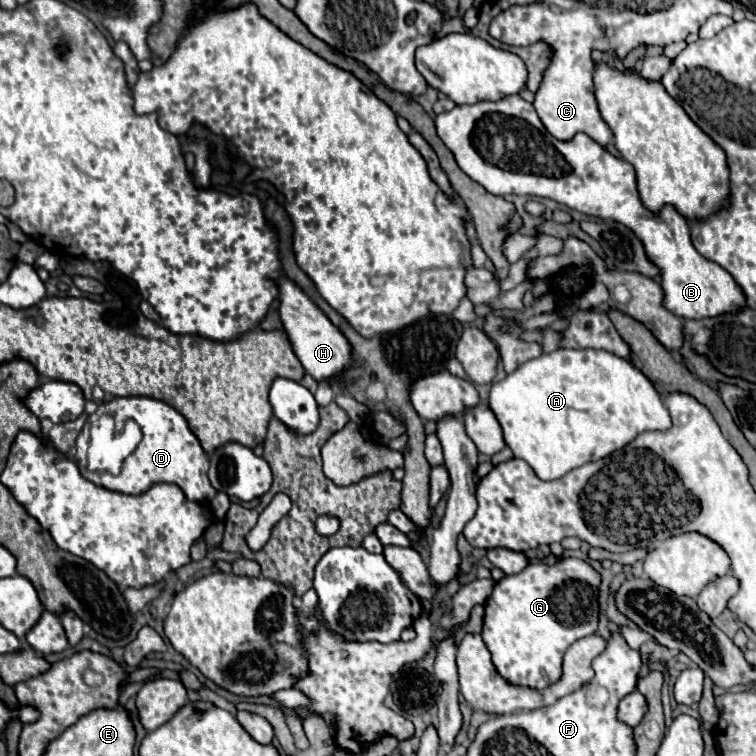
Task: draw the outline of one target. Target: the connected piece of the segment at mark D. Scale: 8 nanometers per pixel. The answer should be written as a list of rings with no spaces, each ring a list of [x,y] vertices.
[[[132,396],[132,398],[112,398],[110,402],[102,402],[98,406],[98,410],[88,418],[86,426],[82,428],[78,440],[76,440],[76,464],[86,462],[86,448],[88,448],[88,426],[90,422],[94,422],[96,418],[100,418],[102,414],[112,414],[116,418],[116,422],[124,422],[126,418],[134,418],[140,428],[142,428],[142,442],[136,448],[136,452],[124,462],[122,472],[118,476],[106,474],[106,472],[80,472],[86,480],[94,482],[96,486],[102,486],[106,490],[114,490],[114,492],[122,492],[122,494],[144,494],[150,486],[158,484],[158,482],[174,482],[178,484],[188,500],[198,500],[202,504],[208,504],[214,496],[216,490],[212,488],[210,480],[208,480],[208,456],[202,450],[198,438],[194,436],[194,432],[186,426],[186,418],[174,410],[172,406],[168,406],[166,402],[154,400],[154,398],[144,398],[144,396]]]

